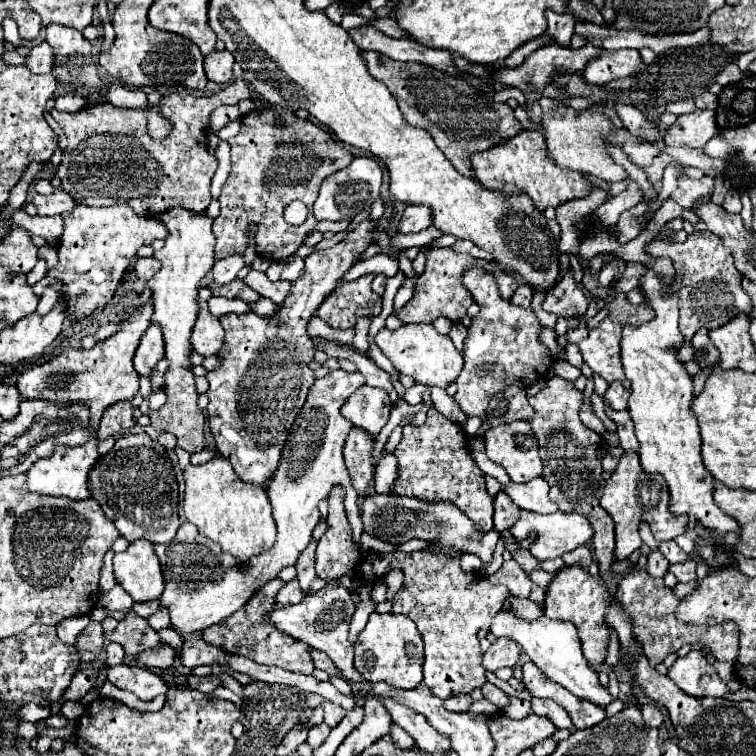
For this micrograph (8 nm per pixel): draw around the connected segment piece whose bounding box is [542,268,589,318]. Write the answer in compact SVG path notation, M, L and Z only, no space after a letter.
M570 268L560 284L556 284L542 302L542 308L558 317L575 317L585 314L589 301L583 290L579 288L573 278Z

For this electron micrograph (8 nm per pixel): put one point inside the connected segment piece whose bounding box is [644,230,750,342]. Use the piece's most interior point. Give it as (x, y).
(708, 284)

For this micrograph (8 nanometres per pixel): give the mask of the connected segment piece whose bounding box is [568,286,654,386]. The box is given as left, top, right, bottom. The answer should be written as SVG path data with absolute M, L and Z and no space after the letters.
M612 286L608 288L598 288L596 290L596 296L602 298L602 300L610 300L608 302L608 316L594 328L574 328L574 330L568 330L568 342L574 342L580 346L580 352L584 356L584 362L596 372L600 374L606 382L614 382L614 380L620 380L624 386L630 386L626 376L624 376L624 368L622 368L622 358L620 358L620 340L622 340L622 328L626 324L632 324L632 326L640 326L640 324L646 324L654 318L654 310L648 306L648 304L642 304L642 306L634 306L626 300L626 294L622 292L616 292Z

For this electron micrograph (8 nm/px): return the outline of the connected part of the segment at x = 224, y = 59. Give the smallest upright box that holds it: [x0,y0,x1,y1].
[204,50,234,84]

